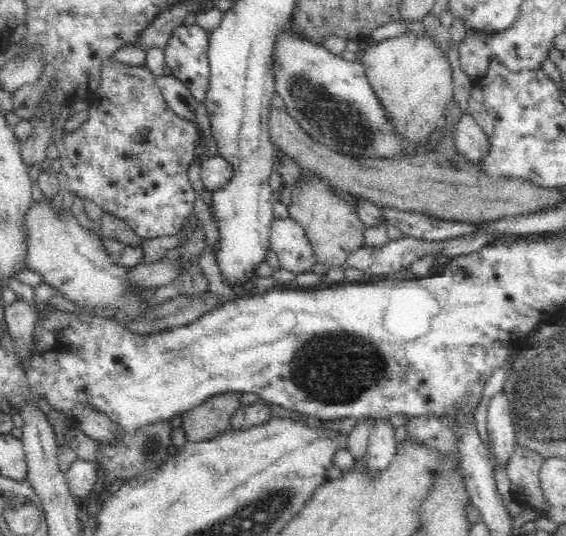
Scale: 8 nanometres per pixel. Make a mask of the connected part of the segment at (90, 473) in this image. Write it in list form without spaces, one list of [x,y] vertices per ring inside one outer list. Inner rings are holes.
[[[77,459],[65,473],[69,490],[76,499],[85,498],[93,492],[100,476],[101,468],[97,463],[81,459]]]

